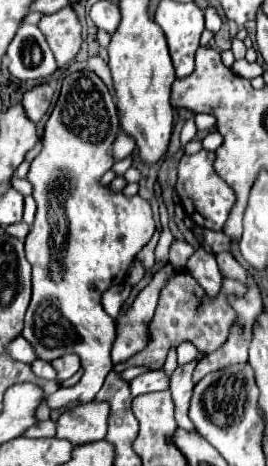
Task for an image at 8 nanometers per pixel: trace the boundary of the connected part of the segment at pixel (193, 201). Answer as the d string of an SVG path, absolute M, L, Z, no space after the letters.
M206 149L198 151L196 155L184 155L180 159L176 191L180 195L186 215L196 225L202 225L212 231L220 231L224 227L224 223L228 221L230 209L234 207L234 201L236 201L234 189L230 189L230 185L226 185L216 173L212 173L212 151L206 151Z

